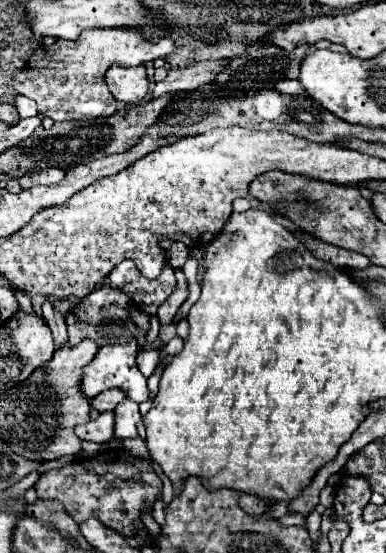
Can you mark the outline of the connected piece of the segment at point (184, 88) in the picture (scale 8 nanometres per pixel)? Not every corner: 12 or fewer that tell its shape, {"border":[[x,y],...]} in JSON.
{"border":[[224,60],[170,70],[156,82],[152,98],[188,92],[210,82]]}

